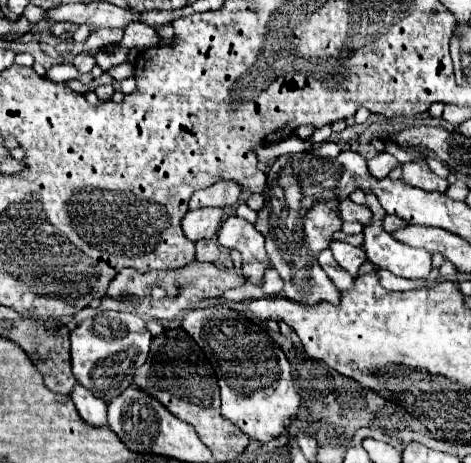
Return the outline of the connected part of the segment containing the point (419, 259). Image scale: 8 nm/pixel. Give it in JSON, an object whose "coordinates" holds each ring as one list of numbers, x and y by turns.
{"coordinates":[[367,192,367,206,375,214,375,222,363,230,365,234,365,254,375,268,385,268,401,278,427,278,431,272,431,254,423,248,411,248,403,242,397,242,381,226,385,210,373,192]]}

